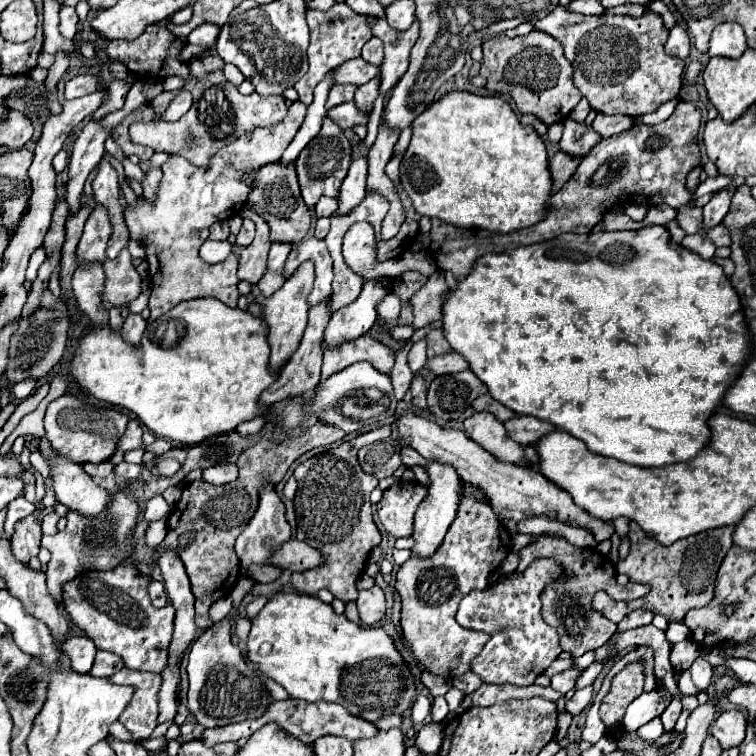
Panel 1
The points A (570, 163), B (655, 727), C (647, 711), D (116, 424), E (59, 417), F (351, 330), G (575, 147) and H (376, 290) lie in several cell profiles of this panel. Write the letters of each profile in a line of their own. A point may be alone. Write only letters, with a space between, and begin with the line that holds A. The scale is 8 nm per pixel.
A
B
C
D E
F H
G

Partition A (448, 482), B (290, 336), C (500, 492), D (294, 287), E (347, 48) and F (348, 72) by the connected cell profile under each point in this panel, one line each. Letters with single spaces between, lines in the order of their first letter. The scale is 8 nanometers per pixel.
A
B D
C
E
F

